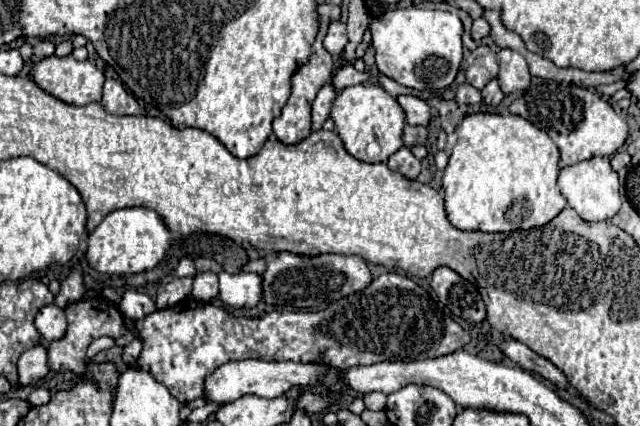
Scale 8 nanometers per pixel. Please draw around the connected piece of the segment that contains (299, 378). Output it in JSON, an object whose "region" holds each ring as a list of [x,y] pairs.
{"region":[[[240,360],[240,362],[226,362],[216,368],[204,380],[204,400],[210,404],[230,404],[244,394],[256,394],[262,398],[276,398],[282,396],[292,386],[308,388],[318,382],[322,368],[316,364],[296,364],[296,362],[264,362],[264,360]]]}

